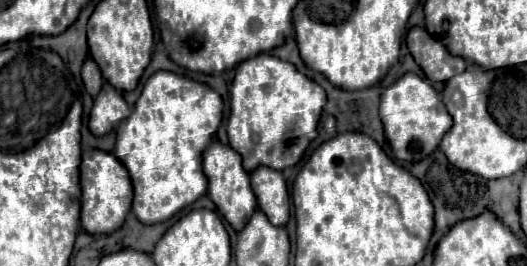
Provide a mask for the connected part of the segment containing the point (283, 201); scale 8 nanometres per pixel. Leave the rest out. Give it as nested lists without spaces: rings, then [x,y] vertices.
[[[261,166],[251,172],[253,194],[257,196],[259,210],[265,212],[269,222],[275,226],[285,226],[289,222],[289,194],[281,172]]]

